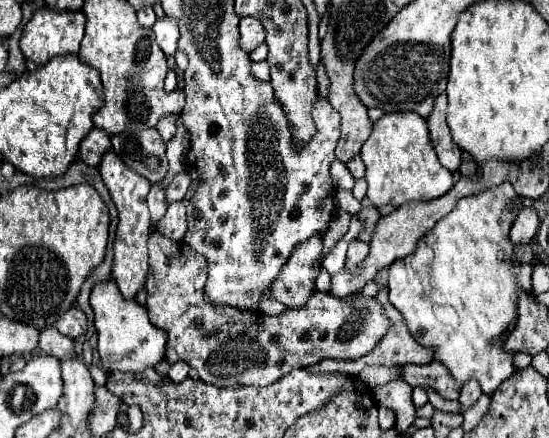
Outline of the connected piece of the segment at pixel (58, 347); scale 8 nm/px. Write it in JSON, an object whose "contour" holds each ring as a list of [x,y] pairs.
{"contour":[[[53,325],[45,327],[39,331],[39,343],[37,347],[41,351],[45,351],[47,355],[51,357],[57,357],[57,359],[63,359],[63,357],[71,357],[75,355],[73,351],[73,341],[65,335],[61,335]]]}

